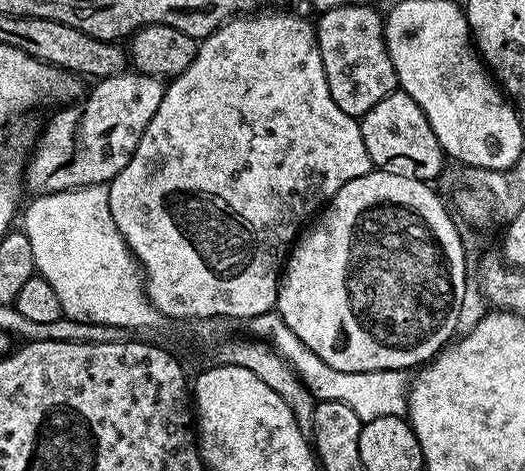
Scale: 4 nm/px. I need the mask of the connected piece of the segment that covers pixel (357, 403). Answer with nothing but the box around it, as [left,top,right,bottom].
[249,313,408,421]

